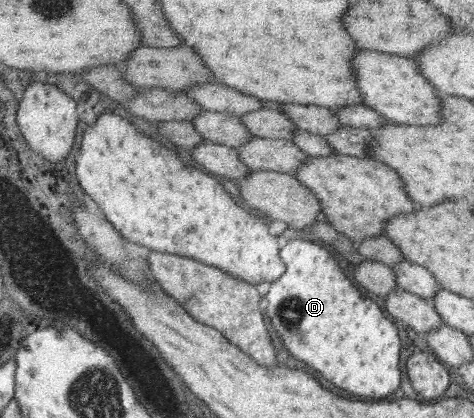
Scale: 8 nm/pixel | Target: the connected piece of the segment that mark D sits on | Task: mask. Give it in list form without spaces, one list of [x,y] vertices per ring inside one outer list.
[[[305,239],[289,240],[280,250],[286,264],[286,273],[277,283],[271,283],[271,291],[265,296],[269,305],[264,307],[273,327],[283,337],[285,347],[301,361],[319,371],[319,375],[333,385],[361,395],[361,397],[387,397],[399,389],[403,373],[401,373],[401,339],[397,325],[387,317],[387,313],[373,301],[368,299],[363,289],[345,275],[343,267],[335,259],[333,253],[321,247],[317,242]]]

